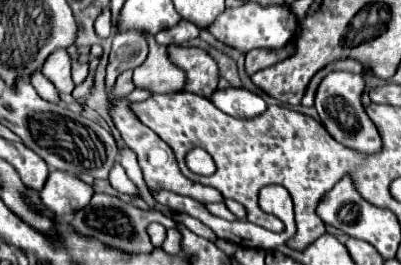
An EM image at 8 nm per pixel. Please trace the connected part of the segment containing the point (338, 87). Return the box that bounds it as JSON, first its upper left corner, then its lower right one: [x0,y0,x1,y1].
[314,73,380,153]

